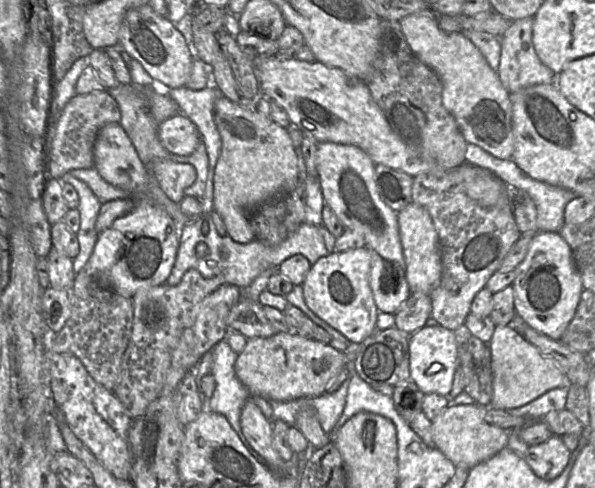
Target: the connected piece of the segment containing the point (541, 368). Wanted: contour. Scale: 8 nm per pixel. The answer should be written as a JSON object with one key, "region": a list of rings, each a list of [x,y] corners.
{"region":[[[508,325],[495,326],[488,345],[493,372],[493,395],[490,405],[492,408],[521,407],[551,389],[569,388],[571,385],[562,369],[552,359],[545,357],[534,345]]]}

